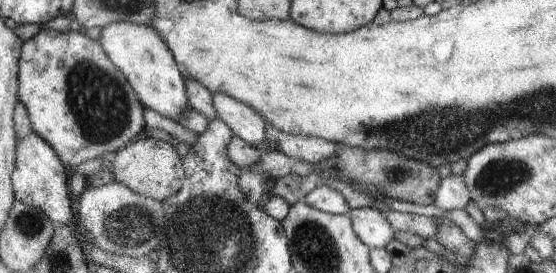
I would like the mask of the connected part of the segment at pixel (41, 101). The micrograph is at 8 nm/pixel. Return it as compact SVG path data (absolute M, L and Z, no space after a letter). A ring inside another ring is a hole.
M42 28L37 35L22 43L18 64L18 101L27 107L32 132L37 133L59 155L72 171L81 163L99 156L111 157L134 139L148 133L143 117L143 105L121 71L105 53L99 41L93 41L84 31L60 33Z

